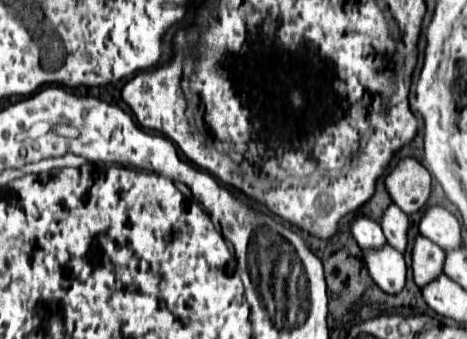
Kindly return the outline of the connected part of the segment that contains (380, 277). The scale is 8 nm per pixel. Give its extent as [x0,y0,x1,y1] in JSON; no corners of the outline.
[364,244,406,294]

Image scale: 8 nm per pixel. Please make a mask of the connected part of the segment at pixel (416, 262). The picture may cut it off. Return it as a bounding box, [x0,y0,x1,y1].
[412,234,444,288]

